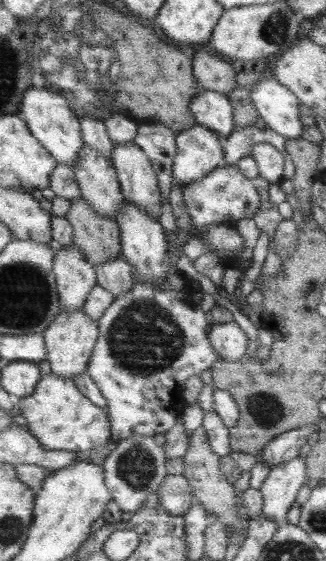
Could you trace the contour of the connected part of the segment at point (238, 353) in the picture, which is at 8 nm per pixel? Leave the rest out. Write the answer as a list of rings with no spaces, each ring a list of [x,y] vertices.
[[[236,322],[212,323],[210,328],[210,340],[225,361],[241,361],[247,355],[249,339],[245,331]]]

